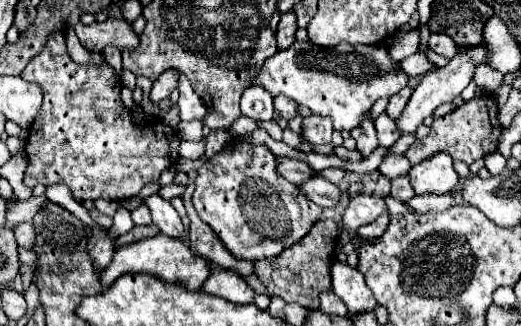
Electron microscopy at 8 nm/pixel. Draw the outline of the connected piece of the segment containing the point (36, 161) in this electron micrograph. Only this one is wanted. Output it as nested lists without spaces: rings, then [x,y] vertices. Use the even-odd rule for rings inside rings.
[[[51,32],[47,42],[39,54],[29,60],[25,70],[21,72],[23,80],[37,82],[43,88],[43,106],[29,128],[27,138],[27,170],[25,170],[25,184],[35,188],[35,184],[67,184],[73,192],[77,202],[85,200],[115,200],[121,202],[129,196],[137,196],[141,188],[149,182],[157,182],[161,172],[173,166],[179,158],[179,144],[181,138],[175,130],[161,120],[145,120],[135,124],[131,110],[127,110],[121,102],[121,84],[115,76],[115,70],[103,64],[75,64],[67,54],[65,34]]]

